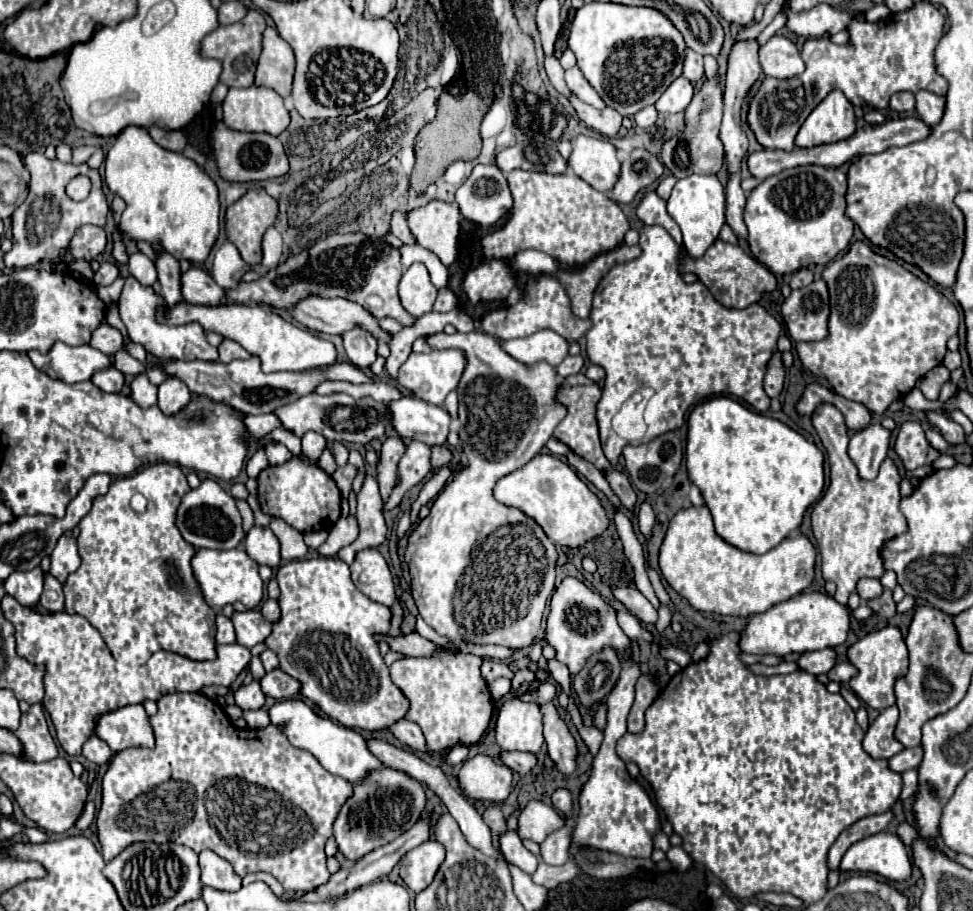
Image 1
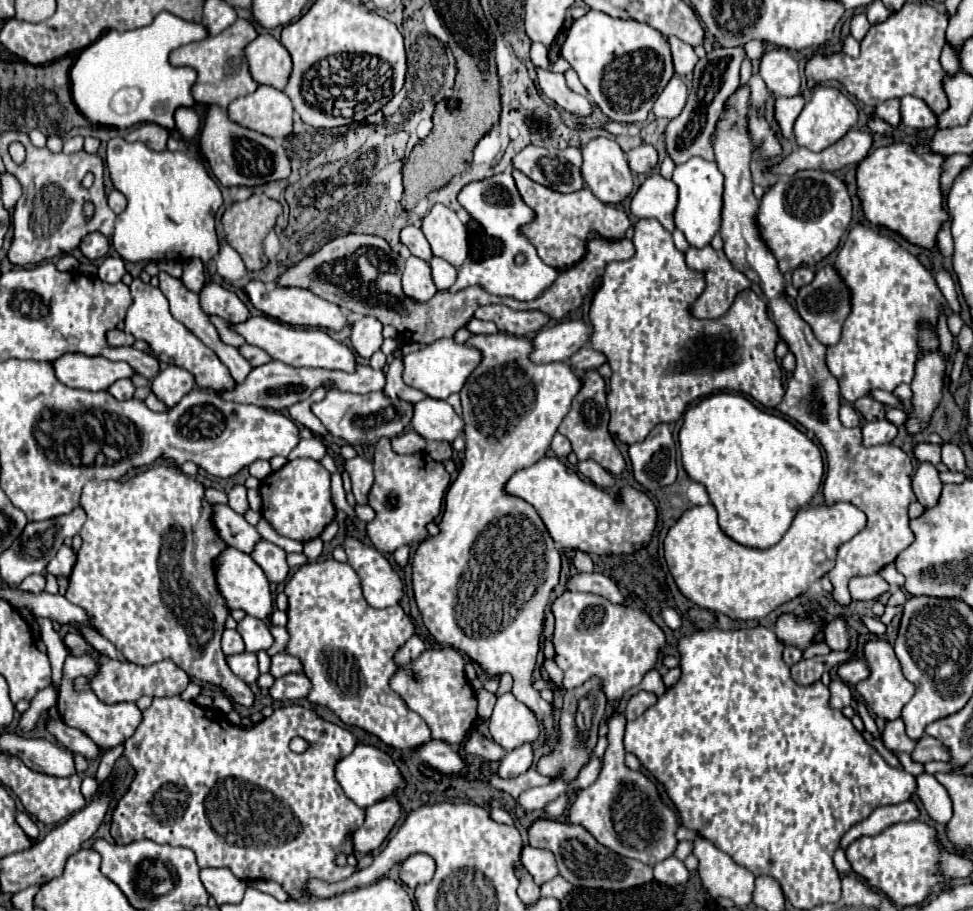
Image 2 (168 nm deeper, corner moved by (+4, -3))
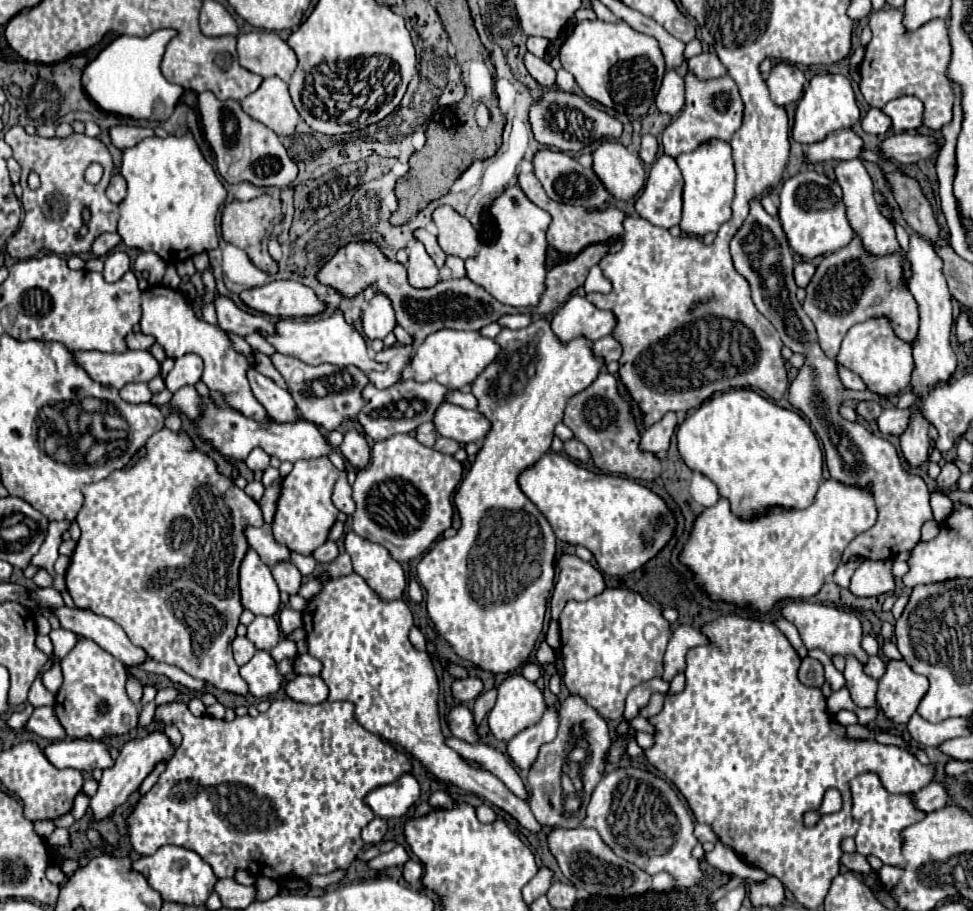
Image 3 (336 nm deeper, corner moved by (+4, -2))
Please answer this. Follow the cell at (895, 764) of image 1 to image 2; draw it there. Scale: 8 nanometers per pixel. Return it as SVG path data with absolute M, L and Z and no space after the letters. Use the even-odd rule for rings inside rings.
M922 736L918 746L912 752L912 758L918 762L930 762L930 760L942 760L942 762L950 762L950 750L946 744L942 744L942 740L932 738L932 736Z

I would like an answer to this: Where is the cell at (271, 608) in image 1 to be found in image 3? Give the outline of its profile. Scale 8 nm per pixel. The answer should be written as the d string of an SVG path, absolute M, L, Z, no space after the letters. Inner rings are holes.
M284 607L284 609L280 611L278 619L280 619L280 629L282 629L284 635L290 633L290 631L294 631L296 627L302 627L302 615L300 615L298 611L288 609L288 607Z

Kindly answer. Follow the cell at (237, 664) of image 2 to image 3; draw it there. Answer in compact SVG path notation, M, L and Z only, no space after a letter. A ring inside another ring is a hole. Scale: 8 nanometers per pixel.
M256 651L254 657L240 667L240 675L254 697L268 697L282 685L282 677L278 675L276 663L268 651Z

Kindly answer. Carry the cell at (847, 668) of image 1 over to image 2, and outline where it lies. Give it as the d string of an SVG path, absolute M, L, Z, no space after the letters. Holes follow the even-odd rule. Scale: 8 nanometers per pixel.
M854 660L854 662L846 662L838 668L838 676L846 682L846 684L858 684L862 680L866 680L870 676L870 668L864 660Z

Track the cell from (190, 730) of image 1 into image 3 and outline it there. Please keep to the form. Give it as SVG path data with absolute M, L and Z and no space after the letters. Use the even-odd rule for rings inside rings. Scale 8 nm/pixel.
M276 699L272 701L270 709L266 713L260 713L258 717L236 717L234 721L224 721L224 719L214 719L210 715L192 715L186 703L164 703L158 705L154 711L154 723L166 727L166 725L174 725L180 733L182 733L182 745L176 749L174 757L166 763L166 771L160 775L158 783L140 797L140 801L136 803L134 811L128 815L126 819L126 829L128 829L128 837L130 837L130 845L138 855L152 855L158 847L162 845L180 845L186 849L196 851L214 871L216 877L234 877L236 871L244 869L248 871L254 879L258 877L268 877L274 881L286 881L286 879L308 879L316 873L330 873L336 867L348 867L358 851L362 849L362 839L360 839L360 831L362 827L366 827L374 813L370 811L370 807L364 803L364 797L368 791L372 791L374 787L380 785L388 785L392 781L398 779L398 775L408 773L412 769L408 757L400 751L396 751L390 743L382 741L378 735L366 731L356 719L354 719L354 705L346 703L346 701L324 701L318 705L306 705L306 703L298 703L292 699Z

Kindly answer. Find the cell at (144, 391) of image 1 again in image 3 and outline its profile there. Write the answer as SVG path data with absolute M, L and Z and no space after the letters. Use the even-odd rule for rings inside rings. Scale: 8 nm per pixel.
M182 387L180 391L176 391L176 393L172 395L172 399L170 399L170 407L172 407L174 411L178 411L180 415L192 419L194 415L200 413L202 403L200 403L198 393L196 393L194 387Z

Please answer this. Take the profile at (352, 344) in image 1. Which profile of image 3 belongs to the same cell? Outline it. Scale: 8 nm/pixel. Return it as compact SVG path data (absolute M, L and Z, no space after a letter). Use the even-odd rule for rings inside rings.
M374 295L362 311L362 333L366 339L384 339L396 325L394 311L386 295Z

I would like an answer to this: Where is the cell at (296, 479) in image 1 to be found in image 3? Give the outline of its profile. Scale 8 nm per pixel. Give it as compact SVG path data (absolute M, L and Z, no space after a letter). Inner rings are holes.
M328 457L316 459L300 459L294 463L294 469L282 479L280 497L276 501L276 513L272 521L274 537L280 543L286 543L288 549L310 555L316 547L320 547L330 527L338 517L338 509L332 503L334 483L338 479L338 469L330 463Z

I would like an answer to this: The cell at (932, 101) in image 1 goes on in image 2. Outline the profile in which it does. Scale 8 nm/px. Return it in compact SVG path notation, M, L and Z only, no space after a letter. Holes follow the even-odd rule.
M916 96L900 98L900 116L902 116L902 122L906 126L916 128L916 130L934 128L936 122L938 122L934 112L926 106L926 102L918 100Z

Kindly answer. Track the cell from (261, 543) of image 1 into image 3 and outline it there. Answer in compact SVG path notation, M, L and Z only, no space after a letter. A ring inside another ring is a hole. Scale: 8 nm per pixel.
M278 561L278 563L270 565L270 571L272 571L272 577L274 577L276 585L280 587L280 591L284 591L288 595L298 593L302 575L290 561Z

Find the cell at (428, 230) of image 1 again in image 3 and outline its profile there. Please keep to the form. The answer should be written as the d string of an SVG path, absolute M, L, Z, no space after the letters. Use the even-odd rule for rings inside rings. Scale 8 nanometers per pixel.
M442 205L432 213L432 221L438 227L438 245L446 255L456 255L460 259L476 255L478 233L466 217Z

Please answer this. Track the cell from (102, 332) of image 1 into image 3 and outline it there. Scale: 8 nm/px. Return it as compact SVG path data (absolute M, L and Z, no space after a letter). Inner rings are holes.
M128 333L126 343L128 343L128 349L148 349L156 341L154 341L154 337L144 335L144 333Z

